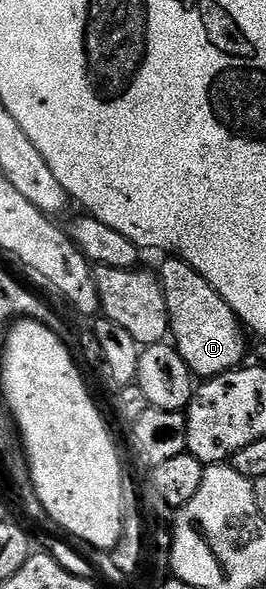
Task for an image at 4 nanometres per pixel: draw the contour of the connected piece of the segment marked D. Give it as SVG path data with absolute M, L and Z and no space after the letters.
M168 256L164 261L167 262L157 269L157 276L165 297L169 333L172 338L175 336L173 338L175 350L179 352L181 359L185 359L191 374L199 379L210 379L240 368L247 357L247 341L243 338L245 329L229 307L229 303L225 303L225 299L221 299L221 295L217 295L217 291L213 291L213 287L209 287L209 283L205 283L205 279L197 275L197 271L193 271L193 267L189 267L178 257Z

